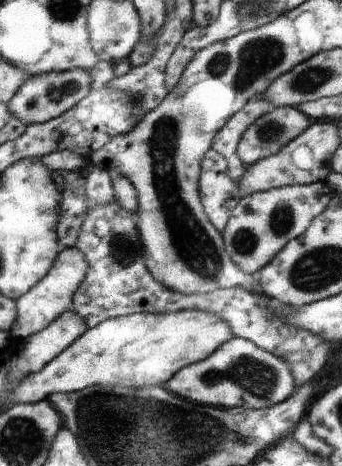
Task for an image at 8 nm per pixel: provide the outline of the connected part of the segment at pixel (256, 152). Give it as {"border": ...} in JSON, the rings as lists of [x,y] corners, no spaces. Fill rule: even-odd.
{"border":[[[276,107],[257,118],[243,133],[236,147],[245,166],[279,153],[287,143],[309,129],[307,114],[297,107]]]}

